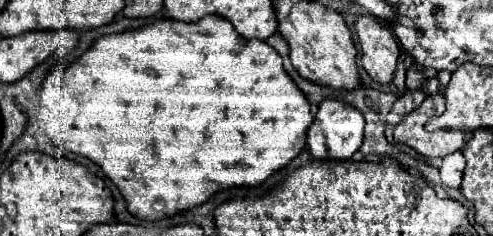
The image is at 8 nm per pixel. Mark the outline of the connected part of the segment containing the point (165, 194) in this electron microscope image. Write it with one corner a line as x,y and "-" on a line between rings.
204,16
198,22
176,22
172,18
158,18
152,24
146,24
136,30
126,30
96,38
80,58
76,58
70,66
64,68
64,72
52,68
46,74
40,88
38,116
44,122
44,130
52,142
64,146
74,154
86,156
88,160
98,164
102,172
118,186
118,190
126,198
128,212
146,220
160,220
164,216
174,216
180,210
204,204
216,190
222,188
262,184
272,172
284,168
294,156
300,154
300,150
306,144
306,130
314,120
306,96
286,74
280,54
264,40
244,40
232,28
232,22
224,20
222,16

